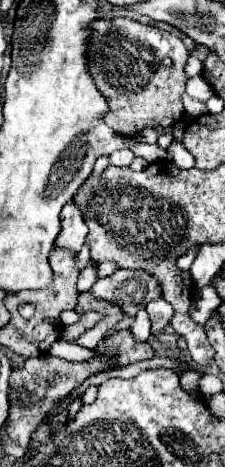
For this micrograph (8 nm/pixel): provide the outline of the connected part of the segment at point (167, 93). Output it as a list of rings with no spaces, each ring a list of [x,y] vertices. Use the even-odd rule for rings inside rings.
[[[95,19],[95,23],[91,25],[91,41],[89,41],[89,53],[87,53],[87,61],[89,61],[89,75],[95,81],[95,87],[99,89],[99,93],[107,99],[109,103],[109,111],[105,113],[105,123],[113,129],[117,129],[115,133],[125,135],[125,137],[133,137],[139,135],[143,129],[147,127],[169,127],[177,121],[183,119],[185,109],[181,103],[181,95],[185,93],[185,73],[183,67],[187,63],[189,51],[185,49],[183,41],[175,35],[171,35],[165,29],[159,27],[151,27],[133,19]],[[169,57],[173,61],[171,67],[163,67],[161,61]]]

